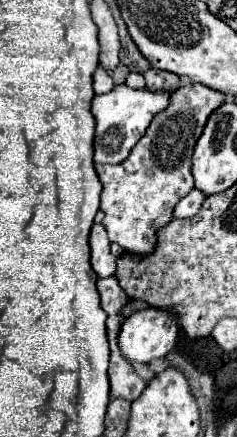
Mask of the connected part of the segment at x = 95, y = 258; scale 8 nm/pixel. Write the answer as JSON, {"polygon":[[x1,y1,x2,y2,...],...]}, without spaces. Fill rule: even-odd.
{"polygon":[[101,223,93,225,91,229,91,265,93,265,93,271,99,275,99,277,109,277,109,275,115,275,115,263,117,263,117,257,111,255,109,251,109,237,107,237,107,231]]}

